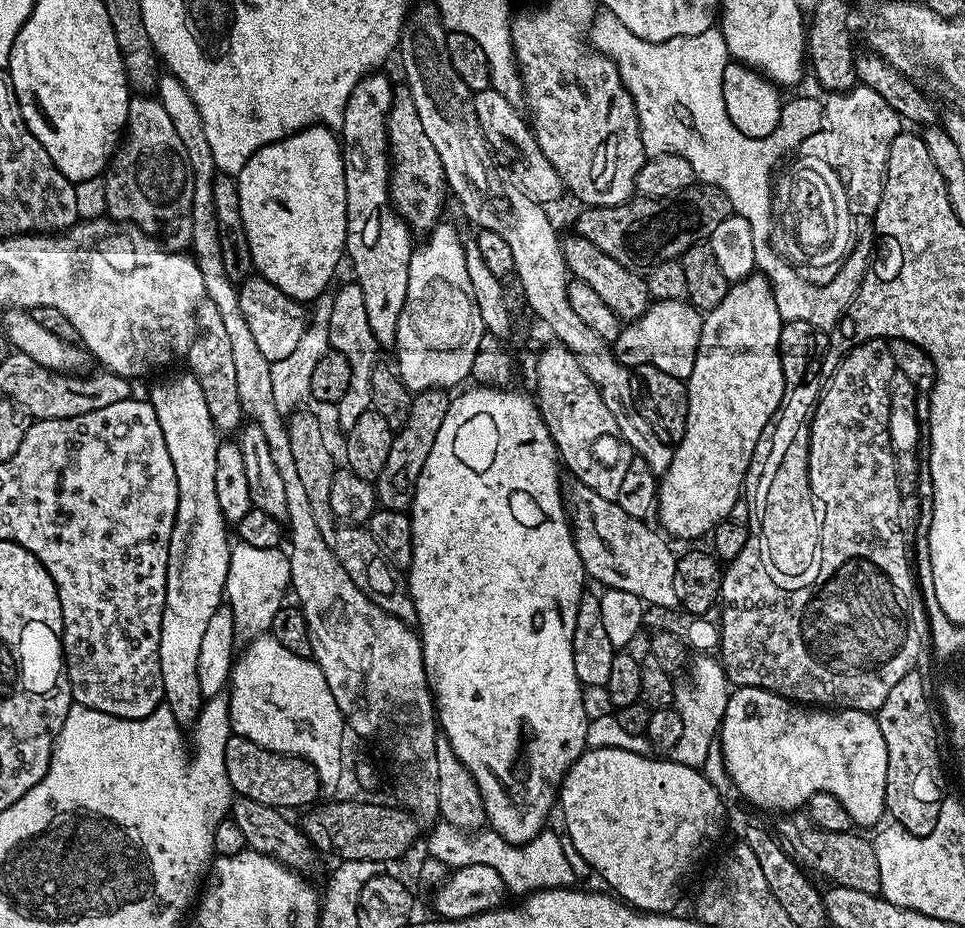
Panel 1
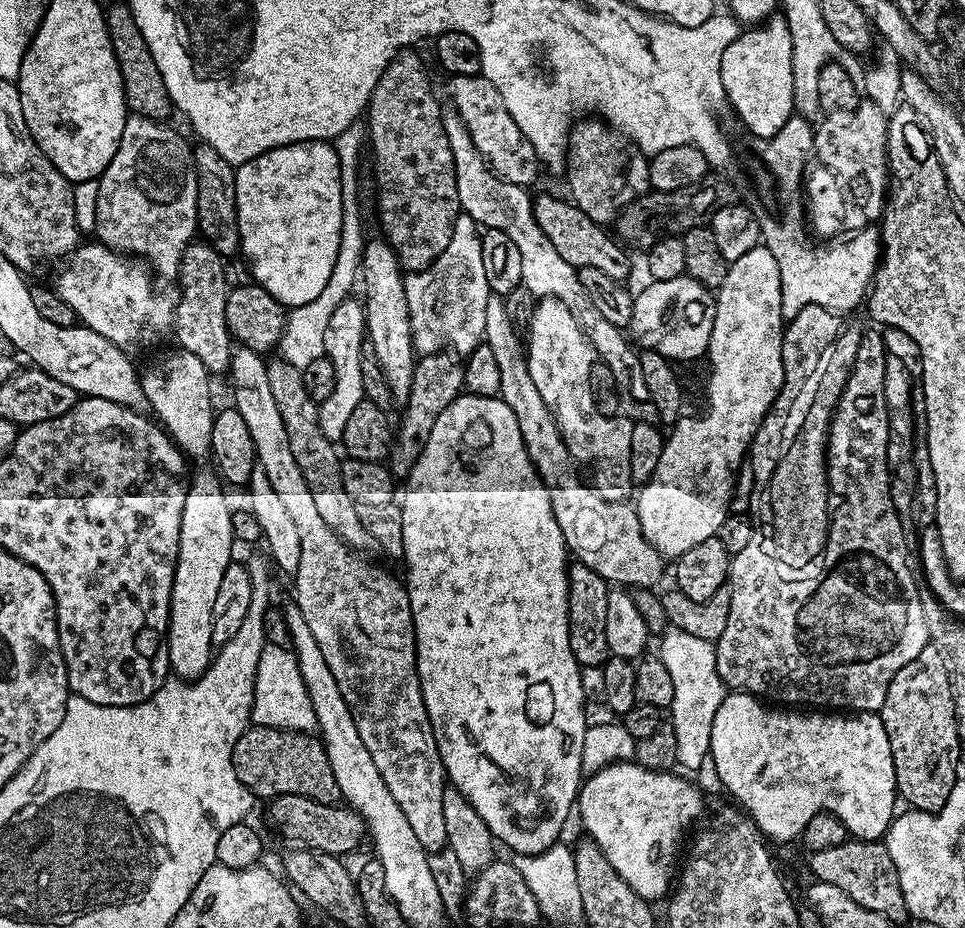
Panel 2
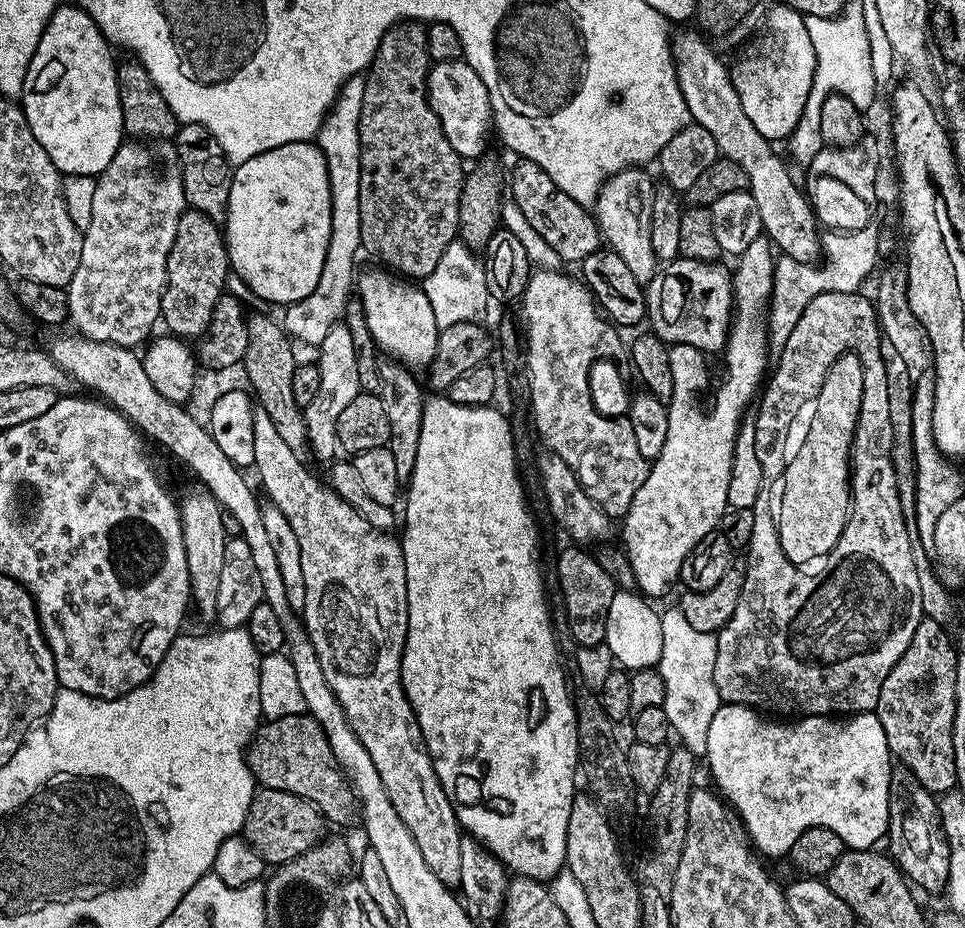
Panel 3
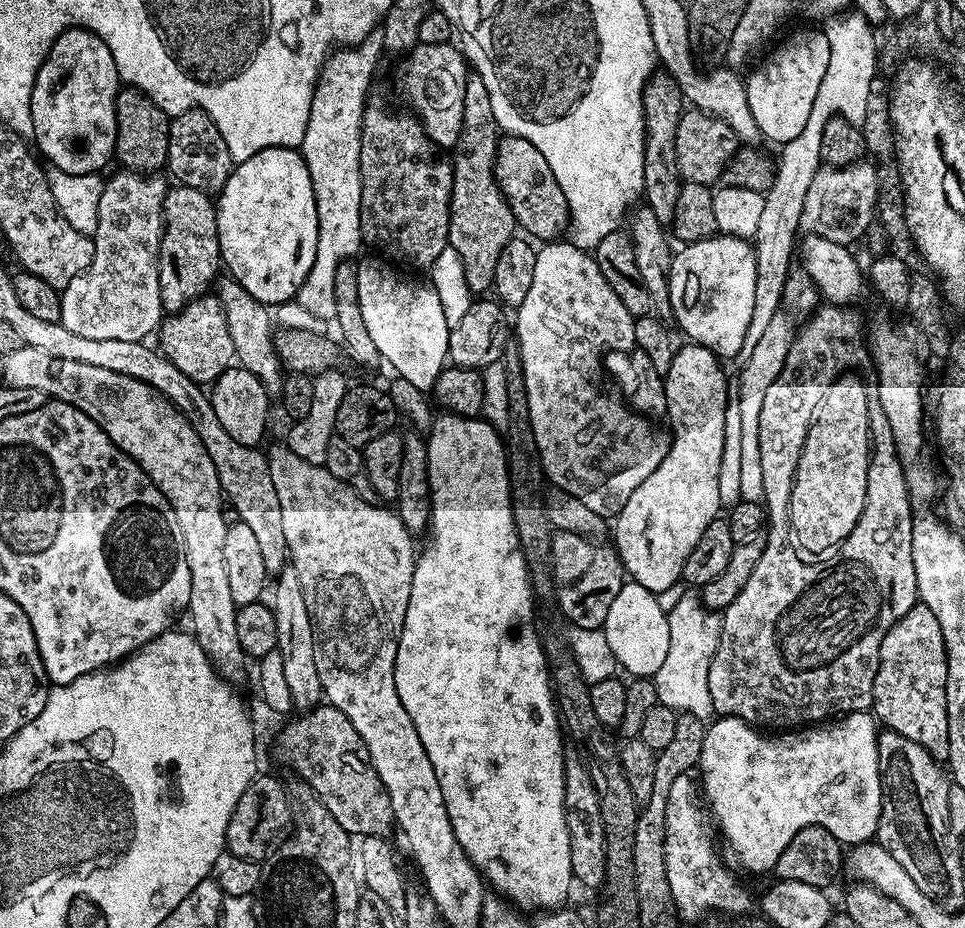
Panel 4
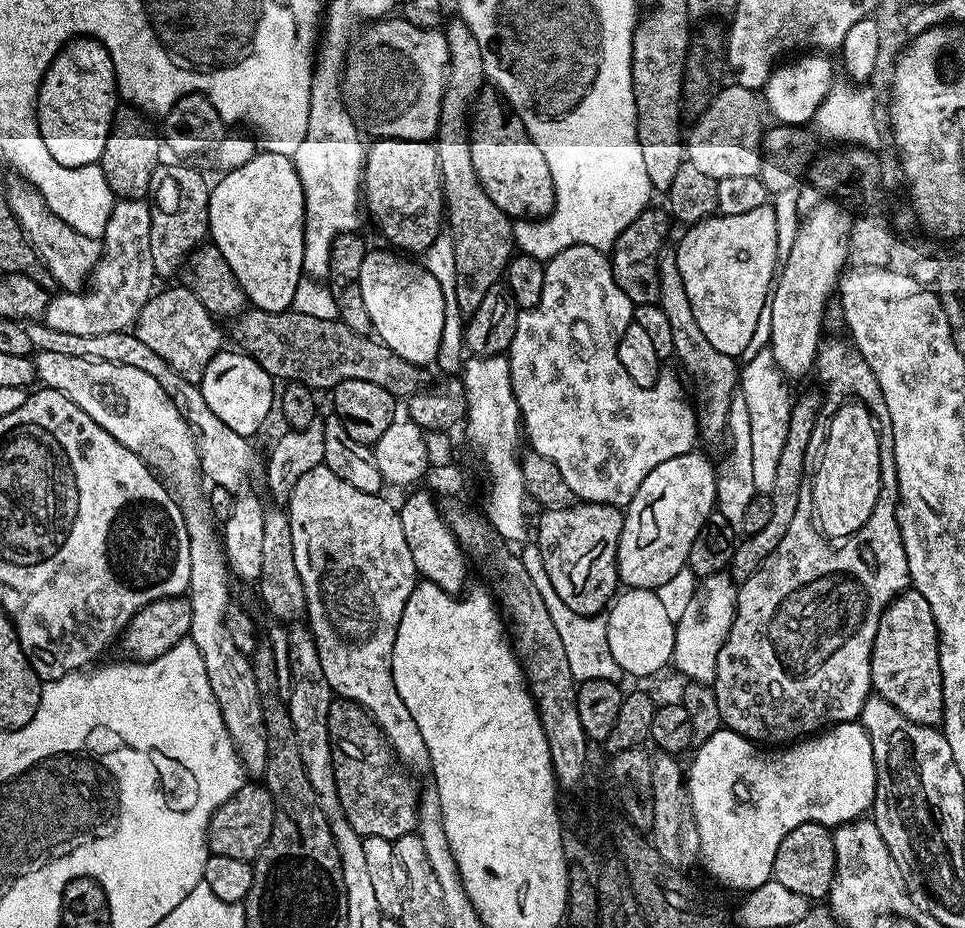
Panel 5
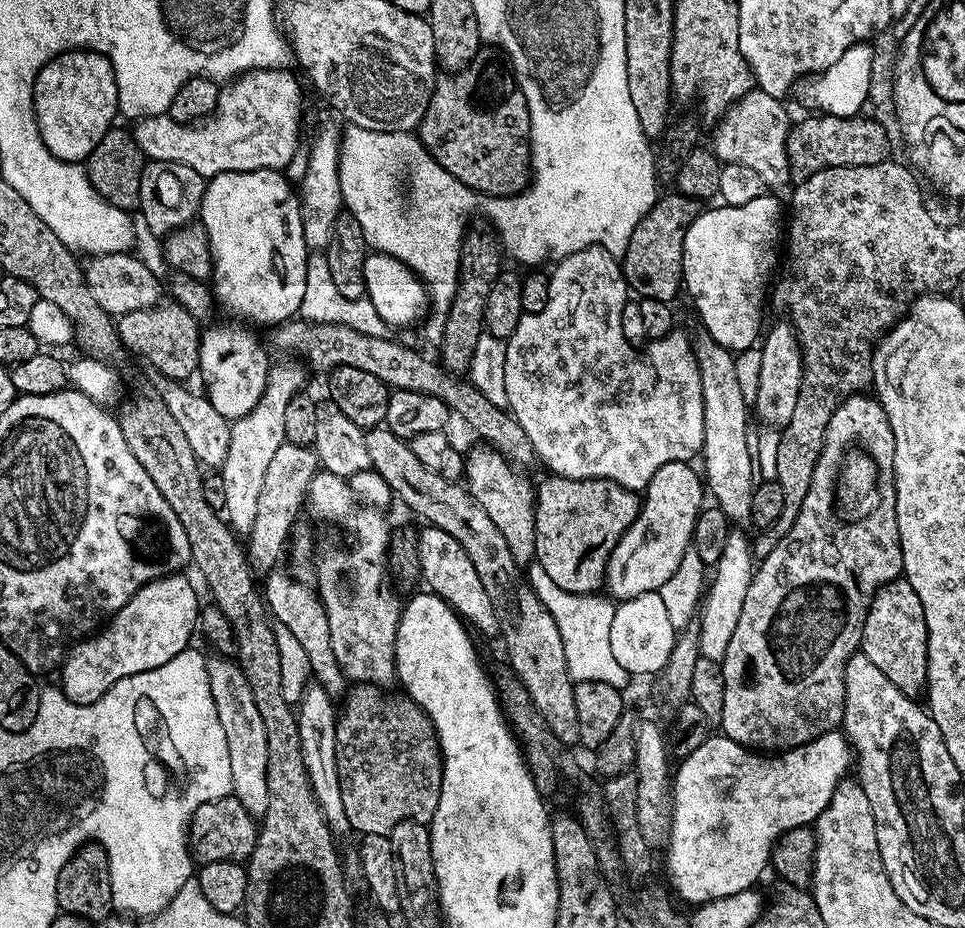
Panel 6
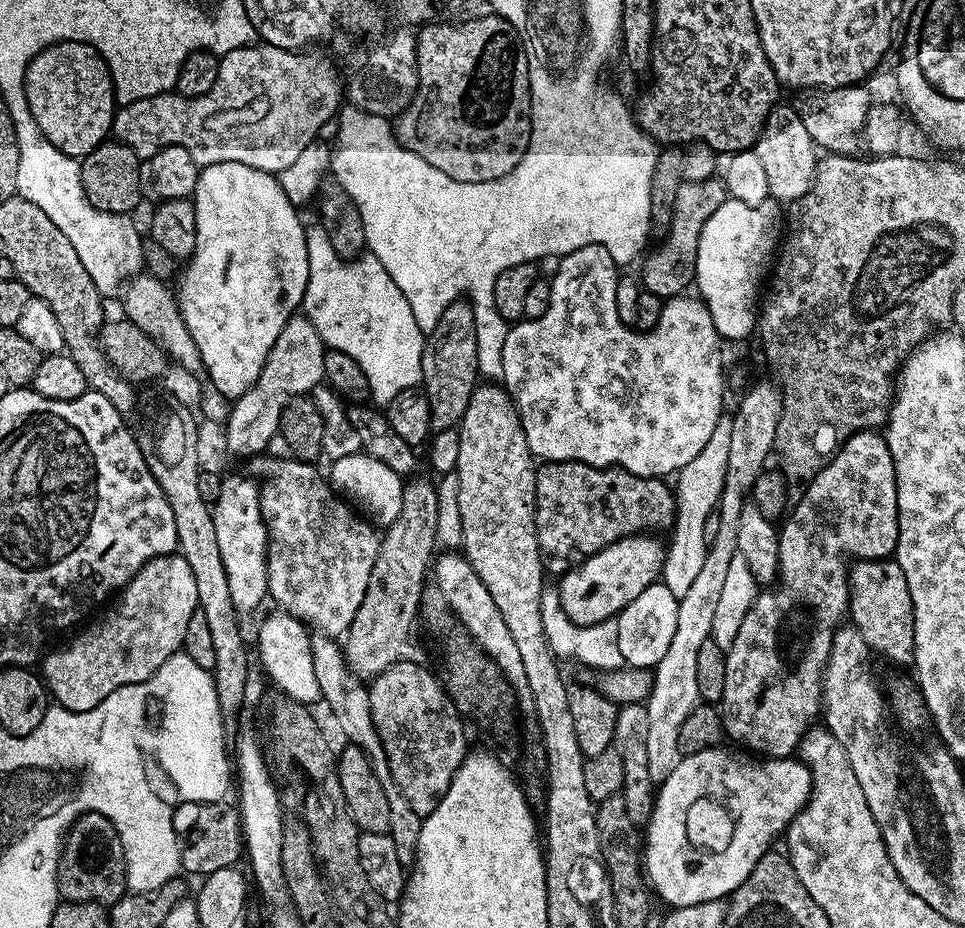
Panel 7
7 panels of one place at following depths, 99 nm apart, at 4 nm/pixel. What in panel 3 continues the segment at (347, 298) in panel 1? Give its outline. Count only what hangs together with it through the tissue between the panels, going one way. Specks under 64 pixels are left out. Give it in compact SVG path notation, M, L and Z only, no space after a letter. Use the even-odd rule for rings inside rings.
M337 322L330 326L330 332L318 346L320 357L315 361L318 366L318 374L322 374L318 395L306 406L304 410L304 421L306 422L306 434L308 435L308 446L311 455L320 460L332 462L337 459L340 439L338 438L338 417L342 410L354 402L354 398L360 391L358 382L358 358L354 350L354 338L350 338L350 330L343 324Z

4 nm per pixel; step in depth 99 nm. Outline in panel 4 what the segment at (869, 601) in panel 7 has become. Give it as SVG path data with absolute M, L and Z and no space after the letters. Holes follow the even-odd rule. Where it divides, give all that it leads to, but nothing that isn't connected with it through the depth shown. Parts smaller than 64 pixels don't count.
M918 602L888 631L886 638L882 638L880 665L874 674L871 711L887 731L902 734L902 738L910 738L910 742L918 742L918 746L922 746L940 762L947 761L948 758L947 677L948 655L944 649L942 626L938 626L934 610Z

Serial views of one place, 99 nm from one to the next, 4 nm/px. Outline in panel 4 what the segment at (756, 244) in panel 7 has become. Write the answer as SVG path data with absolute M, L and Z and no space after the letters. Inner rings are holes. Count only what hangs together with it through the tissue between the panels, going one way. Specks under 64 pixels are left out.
M717 234L681 247L672 258L668 275L668 301L672 318L693 343L706 346L722 360L734 360L744 344L754 310L757 260L755 247L743 237Z

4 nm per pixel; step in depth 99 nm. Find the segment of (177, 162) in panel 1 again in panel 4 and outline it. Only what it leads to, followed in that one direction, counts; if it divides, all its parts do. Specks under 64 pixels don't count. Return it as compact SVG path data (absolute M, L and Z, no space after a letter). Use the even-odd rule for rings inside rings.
M120 170L117 176L107 177L104 180L102 198L98 198L98 226L92 236L94 254L90 266L82 274L78 274L68 283L60 294L60 322L66 326L66 330L71 330L73 334L79 334L82 338L114 338L121 342L144 342L148 335L155 333L159 329L162 319L162 309L160 306L160 283L158 282L158 254L160 253L160 235L164 232L164 196L170 187L169 181L163 180L160 174L145 174L142 172L129 172Z

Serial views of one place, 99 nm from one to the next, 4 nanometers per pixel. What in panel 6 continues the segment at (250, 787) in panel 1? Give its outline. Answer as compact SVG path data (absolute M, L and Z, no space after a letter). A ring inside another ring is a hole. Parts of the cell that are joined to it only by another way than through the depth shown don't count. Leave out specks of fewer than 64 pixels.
M360 682L353 685L345 693L342 700L344 704L341 703L337 715L335 761L338 762L338 776L344 776L344 744L348 744L348 756L356 756L356 760L348 760L348 764L356 768L356 780L352 780L352 768L348 768L344 784L339 784L342 806L345 807L352 831L360 832L359 835L362 836L382 834L389 837L394 826L404 820L431 825L441 798L444 764L436 728L425 711L407 695L399 694L393 699L383 692L385 691L377 684Z

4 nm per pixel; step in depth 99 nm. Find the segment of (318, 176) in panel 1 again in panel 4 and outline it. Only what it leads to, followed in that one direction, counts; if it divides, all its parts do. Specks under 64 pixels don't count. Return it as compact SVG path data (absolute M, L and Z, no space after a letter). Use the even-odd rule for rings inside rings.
M267 148L250 158L239 161L224 184L215 201L218 218L218 242L220 243L220 259L227 275L238 281L243 288L250 290L258 302L269 306L287 304L295 297L296 292L306 282L306 274L310 274L310 266L314 266L314 254L318 254L318 206L314 202L314 186L310 182L310 170L306 166L303 155L294 148Z

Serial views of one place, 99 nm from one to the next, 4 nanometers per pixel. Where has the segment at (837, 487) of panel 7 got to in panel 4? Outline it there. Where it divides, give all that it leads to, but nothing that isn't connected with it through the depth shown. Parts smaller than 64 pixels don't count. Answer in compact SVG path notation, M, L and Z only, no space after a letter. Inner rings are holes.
M874 392L868 395L867 410L872 457L862 518L850 534L825 548L808 548L793 532L783 540L769 539L765 543L763 558L746 581L746 590L722 612L720 641L710 662L708 679L712 710L717 717L733 716L764 730L796 730L841 714L871 709L882 638L918 603L918 593L912 557L912 504L908 501L904 467L894 446L894 430L890 430L881 400Z

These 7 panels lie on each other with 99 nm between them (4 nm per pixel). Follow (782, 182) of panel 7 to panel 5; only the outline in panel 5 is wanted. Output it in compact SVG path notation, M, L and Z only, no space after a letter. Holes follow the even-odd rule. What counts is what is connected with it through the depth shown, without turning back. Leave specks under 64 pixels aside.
M735 82L722 87L709 108L691 125L692 133L687 133L687 163L698 166L698 170L715 180L759 176L762 137L766 131L766 124L760 121L760 108L762 112L761 101L753 89Z

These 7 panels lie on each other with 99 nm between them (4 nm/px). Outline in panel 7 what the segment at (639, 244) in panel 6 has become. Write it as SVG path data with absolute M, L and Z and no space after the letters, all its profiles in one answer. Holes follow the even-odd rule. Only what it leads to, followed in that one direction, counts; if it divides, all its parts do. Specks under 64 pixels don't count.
M723 179L683 181L678 189L678 195L675 196L673 220L670 222L667 235L663 237L664 245L661 246L660 252L649 251L642 260L642 265L644 264L642 284L647 291L658 294L661 298L671 298L689 291L696 274L695 258L698 254L699 235L702 234L707 219L728 199L729 194Z

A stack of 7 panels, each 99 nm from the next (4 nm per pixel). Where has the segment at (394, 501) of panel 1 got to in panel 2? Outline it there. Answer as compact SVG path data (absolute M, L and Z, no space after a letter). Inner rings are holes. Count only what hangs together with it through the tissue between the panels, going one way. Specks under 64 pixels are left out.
M442 351L436 353L430 353L428 355L421 355L417 359L416 365L414 366L414 382L410 386L410 398L402 406L402 411L404 412L400 416L400 424L398 420L398 427L394 432L394 439L392 442L392 451L390 453L390 467L392 470L393 477L396 478L407 478L410 474L410 470L414 466L414 462L418 462L418 458L422 454L422 450L426 450L426 442L430 438L430 430L434 430L434 422L438 422L438 414L442 414L442 410L446 410L446 406L450 406L450 402L454 402L456 397L461 395L462 389L464 387L464 365L462 363L461 357L459 355L453 354L451 351Z

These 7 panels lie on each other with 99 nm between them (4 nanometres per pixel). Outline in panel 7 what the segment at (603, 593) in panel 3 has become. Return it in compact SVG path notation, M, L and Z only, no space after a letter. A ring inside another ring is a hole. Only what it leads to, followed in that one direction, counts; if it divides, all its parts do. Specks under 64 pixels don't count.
M573 460L541 463L536 469L536 533L545 569L563 574L570 562L593 556L627 536L648 534L651 528L671 529L676 496L664 484L663 479L635 476L615 466L595 468Z

